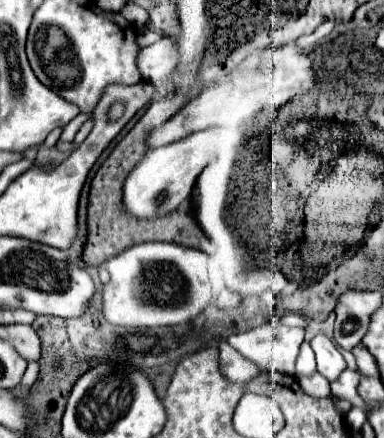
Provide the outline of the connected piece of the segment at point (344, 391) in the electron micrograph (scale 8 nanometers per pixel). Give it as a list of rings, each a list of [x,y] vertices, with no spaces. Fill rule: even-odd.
[[[346,369],[338,376],[338,380],[330,382],[330,392],[332,392],[334,396],[342,398],[342,400],[348,400],[348,402],[354,404],[354,406],[364,408],[364,402],[358,398],[357,393],[357,386],[361,377],[363,377],[363,375],[358,369]]]

